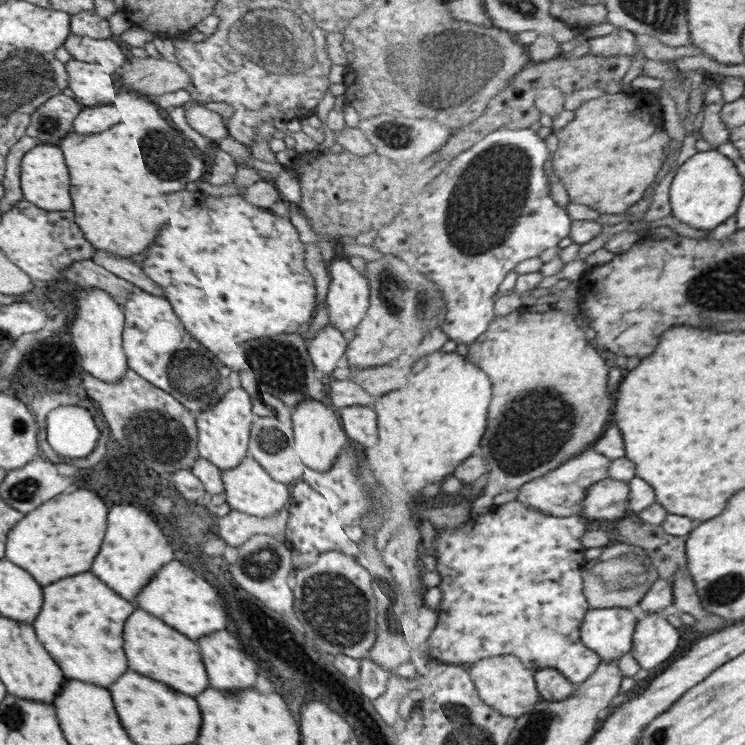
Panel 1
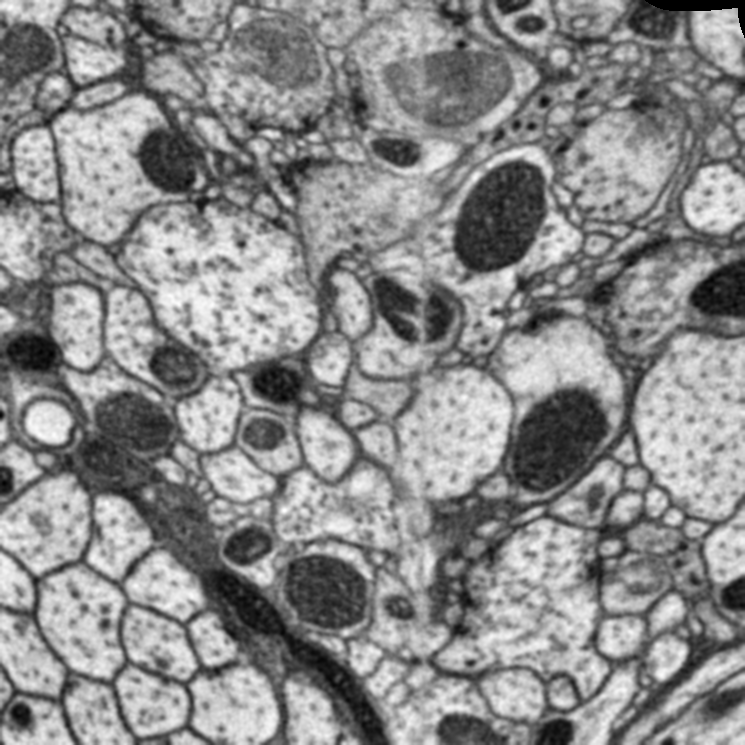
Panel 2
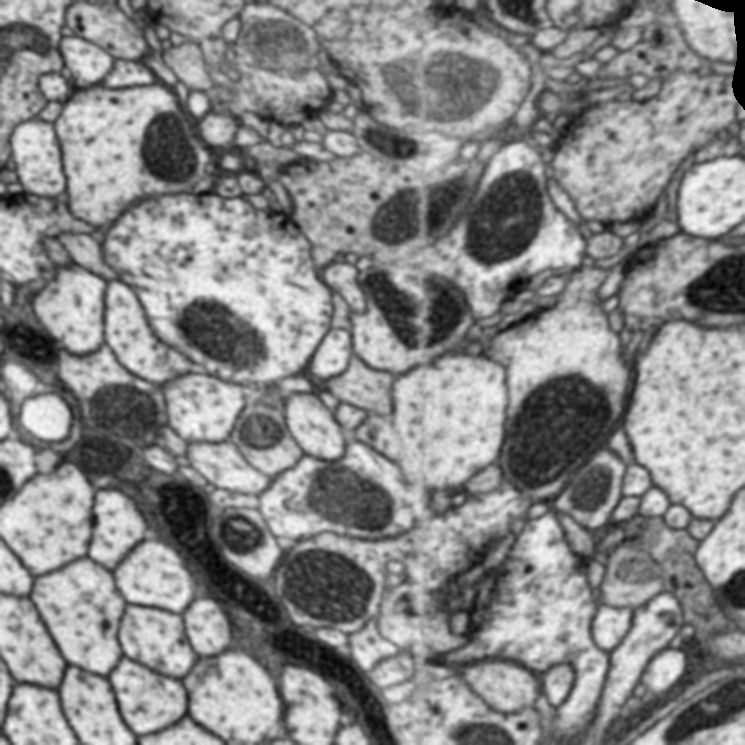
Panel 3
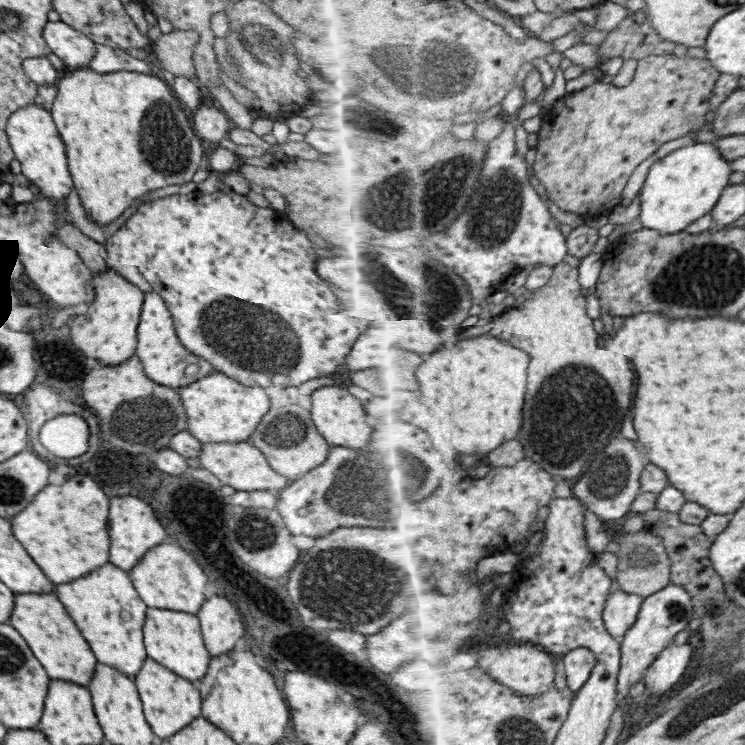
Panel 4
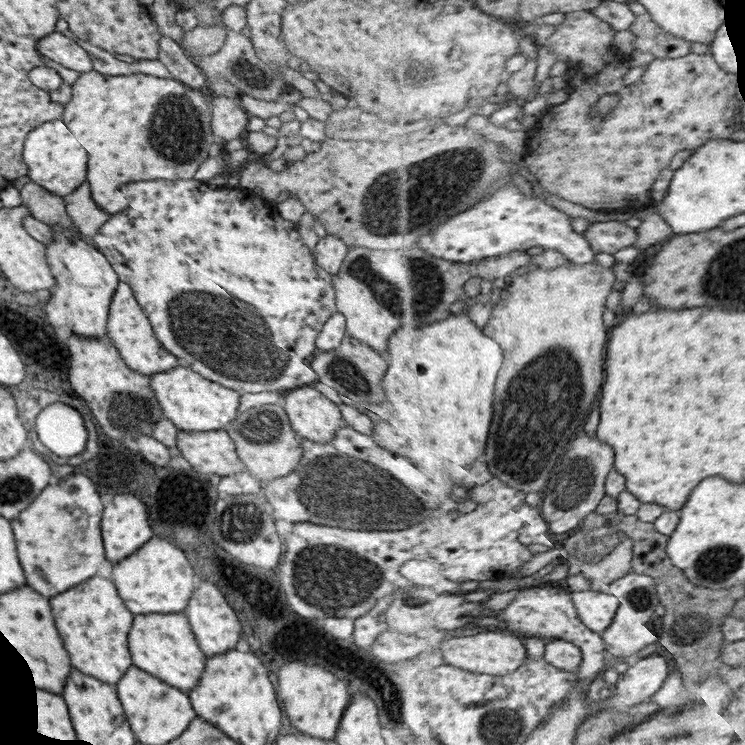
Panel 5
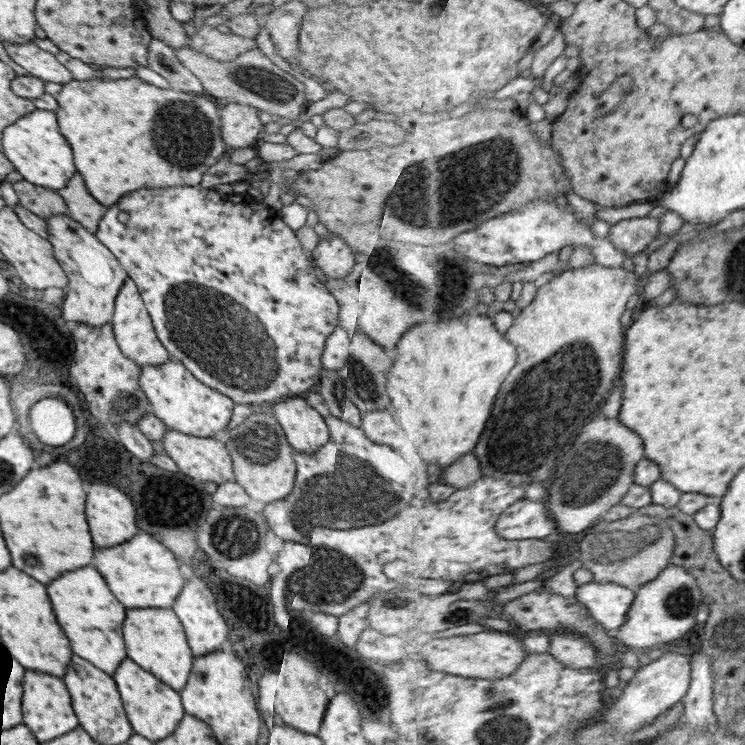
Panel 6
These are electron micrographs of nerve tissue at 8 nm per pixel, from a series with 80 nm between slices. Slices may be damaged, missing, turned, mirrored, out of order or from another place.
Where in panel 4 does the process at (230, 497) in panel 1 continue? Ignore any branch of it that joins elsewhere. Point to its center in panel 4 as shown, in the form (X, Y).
(237, 463)

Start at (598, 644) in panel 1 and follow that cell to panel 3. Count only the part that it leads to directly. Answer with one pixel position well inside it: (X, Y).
(611, 625)

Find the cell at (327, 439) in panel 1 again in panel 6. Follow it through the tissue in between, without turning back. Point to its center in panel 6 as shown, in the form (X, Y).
(304, 428)

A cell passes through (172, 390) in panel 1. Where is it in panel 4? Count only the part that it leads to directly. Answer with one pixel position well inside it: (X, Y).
(164, 361)

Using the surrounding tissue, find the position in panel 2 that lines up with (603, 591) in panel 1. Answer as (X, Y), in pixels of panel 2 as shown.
(619, 601)

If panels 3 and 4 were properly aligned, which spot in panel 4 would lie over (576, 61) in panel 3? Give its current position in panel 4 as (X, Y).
(560, 47)

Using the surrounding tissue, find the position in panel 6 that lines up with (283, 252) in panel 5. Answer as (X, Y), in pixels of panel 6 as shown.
(280, 258)

